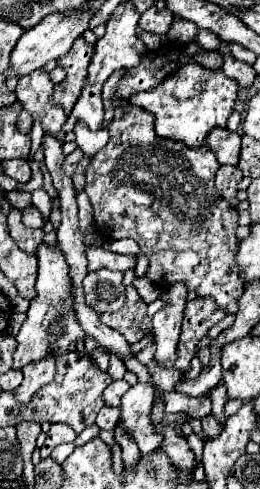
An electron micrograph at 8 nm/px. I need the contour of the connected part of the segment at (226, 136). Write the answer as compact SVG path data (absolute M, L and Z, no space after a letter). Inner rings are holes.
M227 128L211 130L207 136L209 148L217 154L219 164L231 164L235 166L239 160L239 148L241 148L241 134L229 132Z

